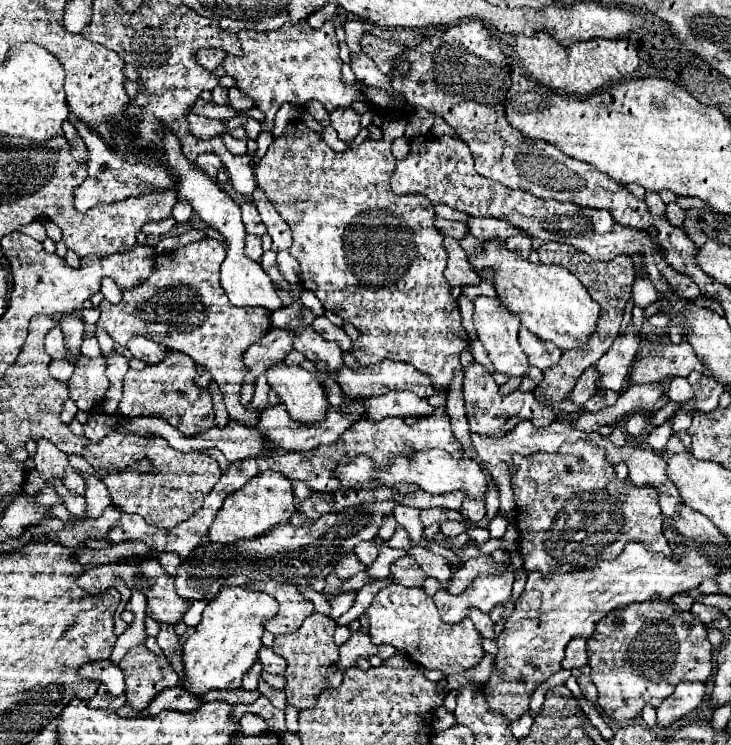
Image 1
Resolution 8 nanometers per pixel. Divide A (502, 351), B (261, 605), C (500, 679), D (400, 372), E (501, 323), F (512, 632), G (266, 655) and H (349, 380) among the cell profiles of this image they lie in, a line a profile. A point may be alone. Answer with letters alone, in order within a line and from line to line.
A E
B
C F
D H
G

